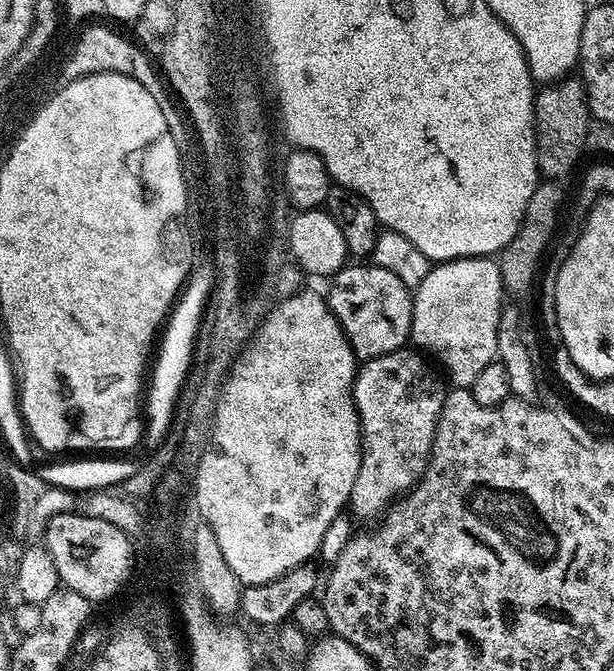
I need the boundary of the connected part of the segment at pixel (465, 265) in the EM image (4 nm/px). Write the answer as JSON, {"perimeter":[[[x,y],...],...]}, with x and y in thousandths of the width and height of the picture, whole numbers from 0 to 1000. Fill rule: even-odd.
{"perimeter":[[[757,385],[712,392],[674,432],[669,511],[699,532],[712,531],[741,577],[767,580],[772,563],[809,535],[808,505],[819,447],[824,447],[821,416],[806,386]]]}

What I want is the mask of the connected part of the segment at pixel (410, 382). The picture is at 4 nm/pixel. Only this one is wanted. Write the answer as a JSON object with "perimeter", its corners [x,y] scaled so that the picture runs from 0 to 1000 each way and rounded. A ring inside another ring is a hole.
{"perimeter":[[[660,516],[585,544],[573,592],[586,624],[586,693],[567,751],[586,775],[624,769],[634,751],[669,733],[697,696],[726,577],[695,539],[682,523]]]}

